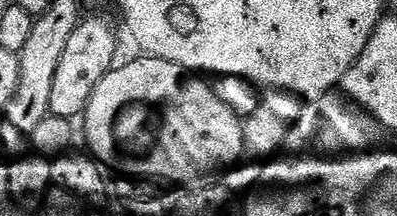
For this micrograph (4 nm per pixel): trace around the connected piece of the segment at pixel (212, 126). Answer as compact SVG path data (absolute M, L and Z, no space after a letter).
M138 57L132 63L127 63L124 67L120 65L112 66L107 72L107 76L99 82L97 89L93 93L93 97L89 97L87 102L87 110L82 112L83 131L87 134L86 150L100 164L106 165L108 168L116 167L117 170L123 171L124 176L140 177L151 179L155 175L155 147L159 150L159 171L163 175L171 175L171 179L175 183L195 183L198 179L203 179L206 175L211 175L214 171L222 172L224 169L230 168L232 165L240 162L239 158L244 158L243 150L243 124L244 120L239 118L237 113L233 113L233 109L229 109L229 105L225 105L221 101L221 97L217 97L214 86L206 78L200 77L198 74L192 73L184 69L181 65L177 65L173 61L165 61L164 59L152 59L150 57Z

